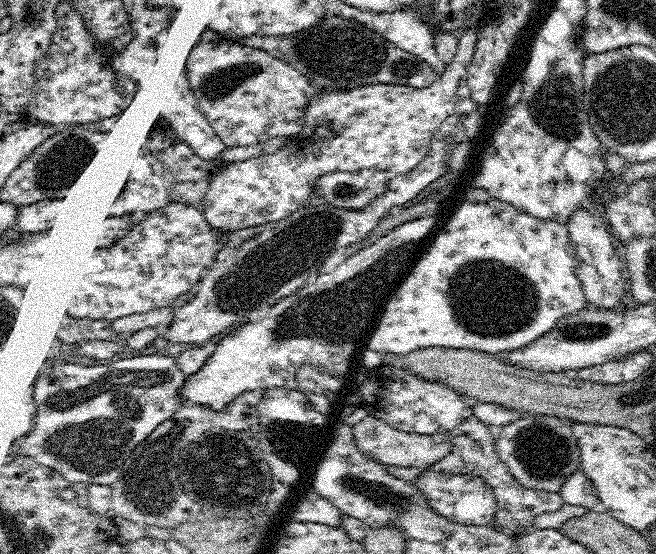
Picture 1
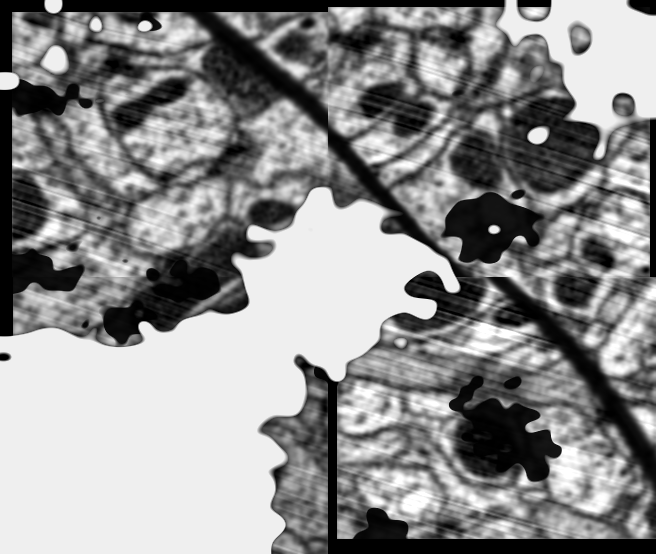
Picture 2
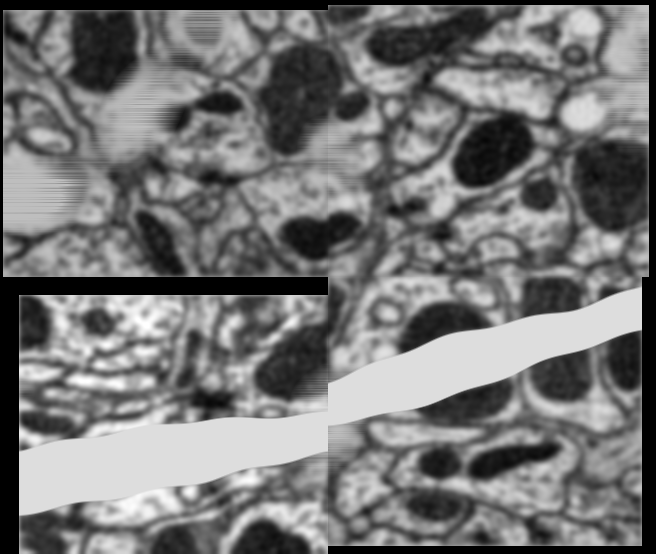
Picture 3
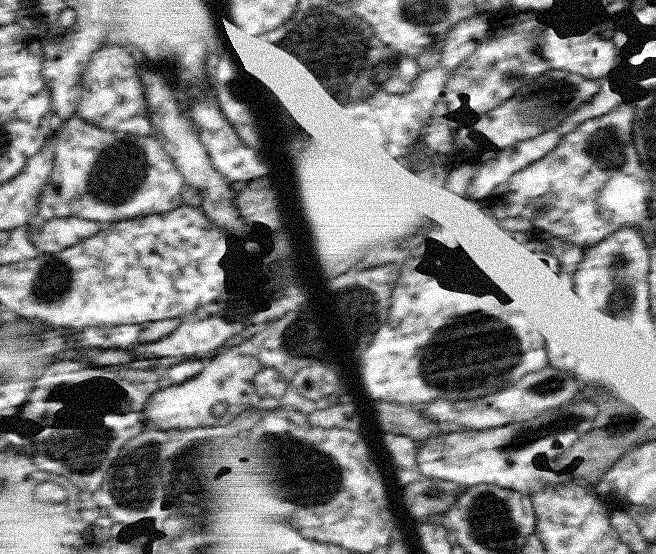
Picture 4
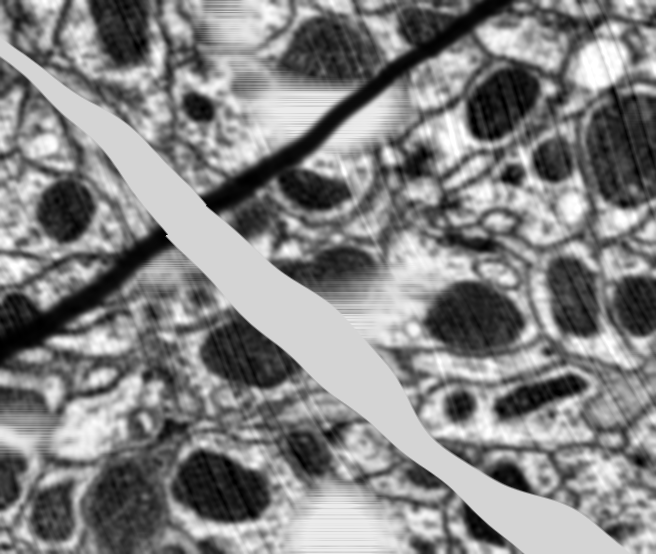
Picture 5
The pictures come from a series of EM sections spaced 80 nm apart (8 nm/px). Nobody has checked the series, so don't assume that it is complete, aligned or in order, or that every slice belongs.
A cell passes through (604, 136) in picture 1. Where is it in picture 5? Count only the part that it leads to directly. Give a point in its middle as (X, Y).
(641, 151)

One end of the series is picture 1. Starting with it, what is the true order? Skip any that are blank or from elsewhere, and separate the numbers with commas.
1, 2, 4, 5, 3

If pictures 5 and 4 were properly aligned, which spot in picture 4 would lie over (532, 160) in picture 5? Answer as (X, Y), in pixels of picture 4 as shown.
(583, 149)

